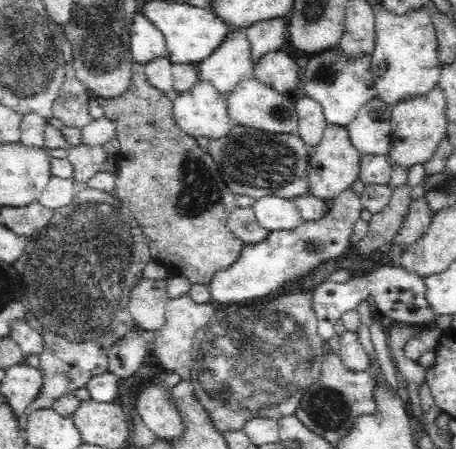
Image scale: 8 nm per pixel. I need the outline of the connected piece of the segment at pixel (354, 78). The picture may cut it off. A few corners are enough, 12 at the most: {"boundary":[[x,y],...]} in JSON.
{"boundary":[[310,57],[300,82],[327,126],[375,99],[370,57]]}

